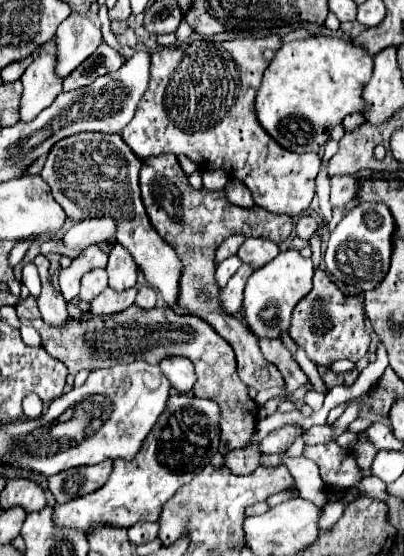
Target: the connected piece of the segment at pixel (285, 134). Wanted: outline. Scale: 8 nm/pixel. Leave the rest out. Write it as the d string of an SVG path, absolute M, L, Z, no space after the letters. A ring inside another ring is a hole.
M305 38L283 44L273 56L271 64L263 74L261 88L255 96L255 116L267 134L285 150L303 154L303 152L319 152L319 148L329 140L329 132L337 126L347 114L363 112L363 86L371 78L373 58L363 50L353 46L353 42L345 42L341 38Z

